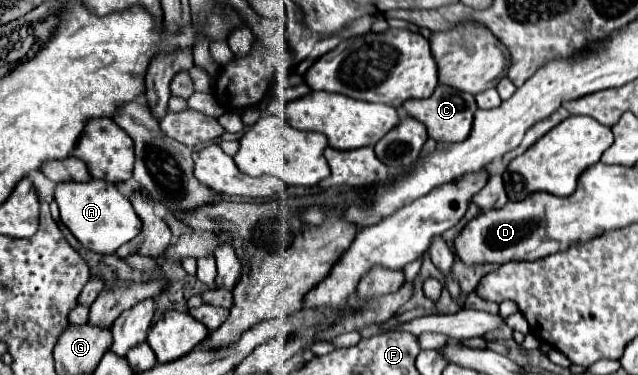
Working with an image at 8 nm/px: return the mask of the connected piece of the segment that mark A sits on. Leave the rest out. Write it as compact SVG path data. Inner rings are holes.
M91 178L89 182L61 182L55 186L55 202L61 210L61 222L89 250L97 254L115 254L115 250L141 232L141 220L127 196L111 182Z

